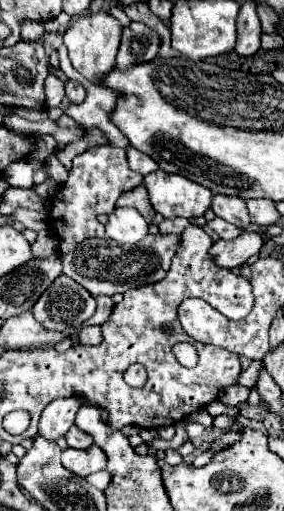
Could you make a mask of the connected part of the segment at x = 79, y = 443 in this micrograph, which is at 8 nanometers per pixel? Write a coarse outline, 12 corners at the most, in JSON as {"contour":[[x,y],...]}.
{"contour":[[77,427],[69,429],[69,447],[87,449],[93,445],[91,435]]}

